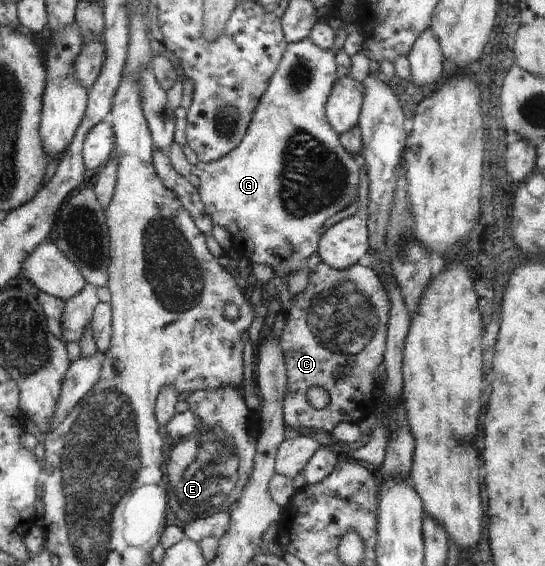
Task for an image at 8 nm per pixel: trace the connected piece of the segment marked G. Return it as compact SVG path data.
M308 37L301 42L288 43L286 52L284 52L280 64L278 64L278 68L276 68L276 71L272 74L268 87L256 106L252 121L248 126L244 139L238 146L236 146L235 150L232 150L229 154L226 154L226 156L219 160L204 163L198 162L199 160L195 152L187 144L181 147L188 162L196 165L191 166L191 175L187 180L196 188L196 190L198 190L200 200L202 200L202 204L204 204L206 216L208 216L210 222L212 222L212 227L220 226L227 230L232 238L232 248L240 255L240 259L242 259L244 263L266 264L266 266L270 266L270 268L274 270L276 277L284 279L287 284L288 276L291 273L306 267L309 258L318 251L320 240L326 230L326 220L331 216L334 216L337 212L348 208L348 206L358 199L358 184L360 184L360 167L358 159L352 158L352 156L344 150L344 146L340 144L340 135L332 130L332 126L328 124L328 118L326 118L326 102L328 101L328 96L331 94L335 81L337 80L337 66L334 56L335 55L331 50L322 50L322 48L318 48L312 40L308 40Z

